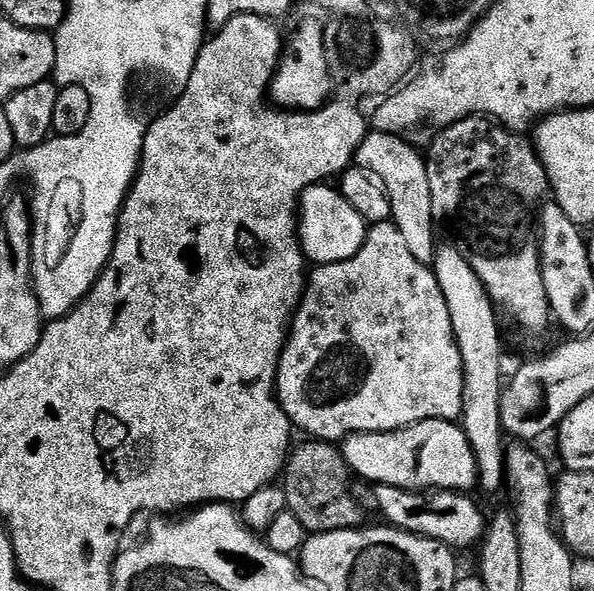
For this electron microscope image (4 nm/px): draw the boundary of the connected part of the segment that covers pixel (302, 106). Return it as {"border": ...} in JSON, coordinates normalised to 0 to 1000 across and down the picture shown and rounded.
{"border":[[[515,41],[490,68],[487,63],[475,98],[468,103],[468,120],[461,124],[461,134],[455,139],[451,162],[466,181],[476,186],[512,190],[525,190],[557,168],[559,124],[540,46],[534,47],[529,41]]]}

